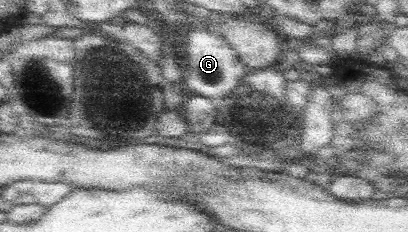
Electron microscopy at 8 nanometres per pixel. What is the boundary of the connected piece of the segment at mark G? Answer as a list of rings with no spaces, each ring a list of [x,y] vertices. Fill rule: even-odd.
[[[188,31],[184,33],[188,46],[188,65],[185,68],[183,87],[186,92],[210,97],[216,105],[236,89],[249,72],[238,52],[221,34],[211,31]]]

